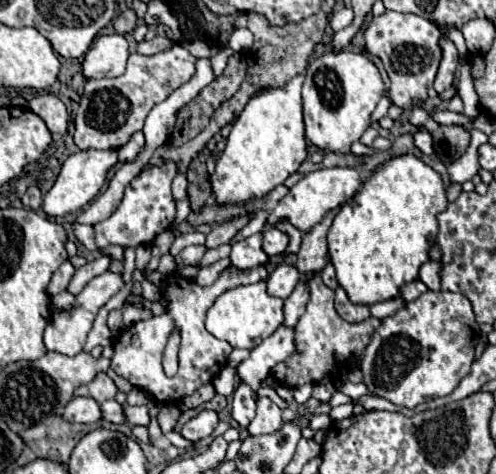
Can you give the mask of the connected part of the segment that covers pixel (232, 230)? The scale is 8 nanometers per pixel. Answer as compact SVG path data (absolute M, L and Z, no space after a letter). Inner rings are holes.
M245 214L245 216L237 216L237 218L233 218L233 220L227 220L227 222L223 222L223 224L213 226L213 230L207 234L205 246L207 246L207 248L215 248L215 246L221 246L221 244L229 244L231 238L233 238L239 230L243 230L243 228L249 224L251 218L253 218L253 214Z

